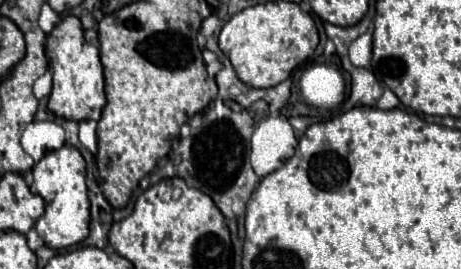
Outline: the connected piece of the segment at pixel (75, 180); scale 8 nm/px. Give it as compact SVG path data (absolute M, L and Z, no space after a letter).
M69 144L49 152L33 166L33 194L45 200L45 214L37 220L35 230L49 248L67 248L89 236L89 196L85 186L85 160L81 152Z

